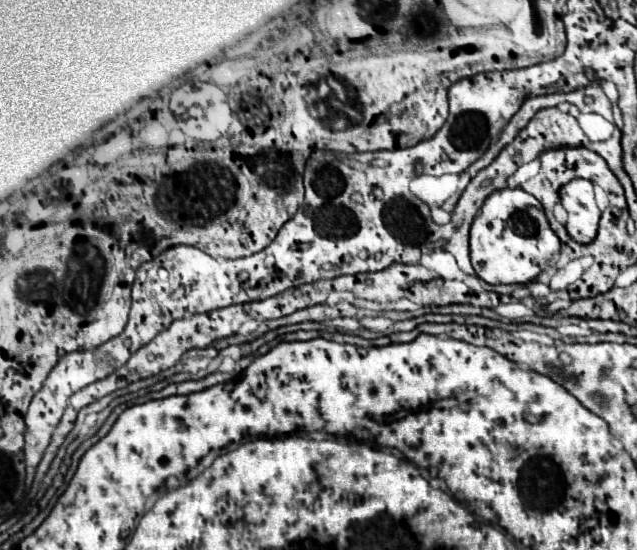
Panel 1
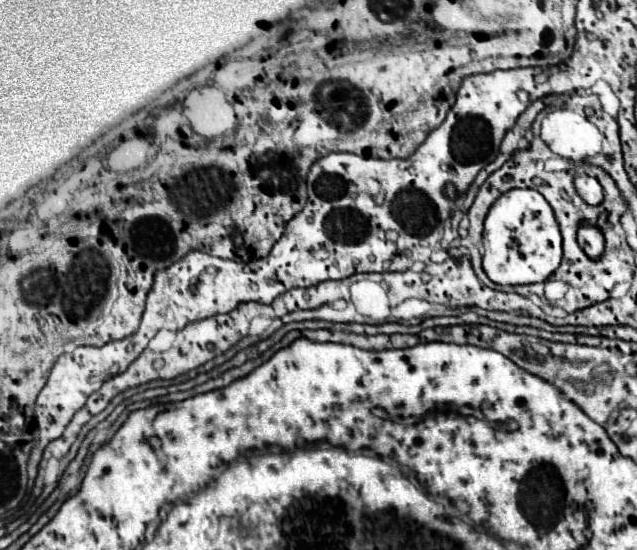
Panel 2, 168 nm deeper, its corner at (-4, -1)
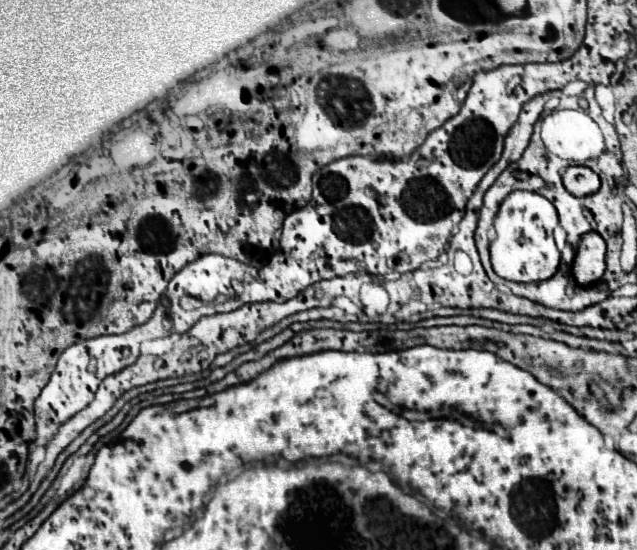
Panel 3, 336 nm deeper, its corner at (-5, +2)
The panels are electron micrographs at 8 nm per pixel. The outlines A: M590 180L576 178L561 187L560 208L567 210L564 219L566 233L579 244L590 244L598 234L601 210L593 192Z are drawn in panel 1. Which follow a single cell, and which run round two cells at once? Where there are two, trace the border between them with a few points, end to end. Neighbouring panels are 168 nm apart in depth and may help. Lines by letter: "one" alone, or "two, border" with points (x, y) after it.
A: one

